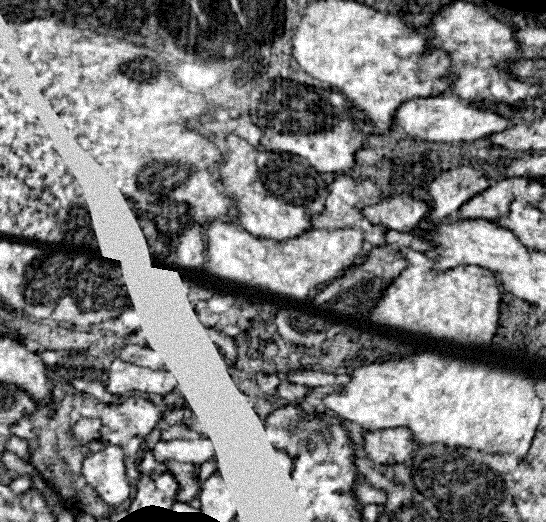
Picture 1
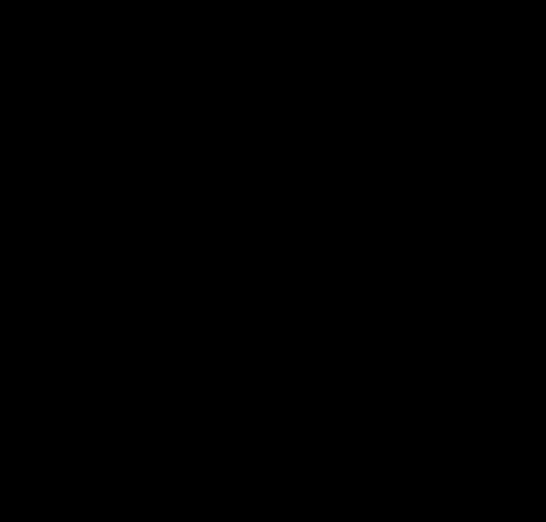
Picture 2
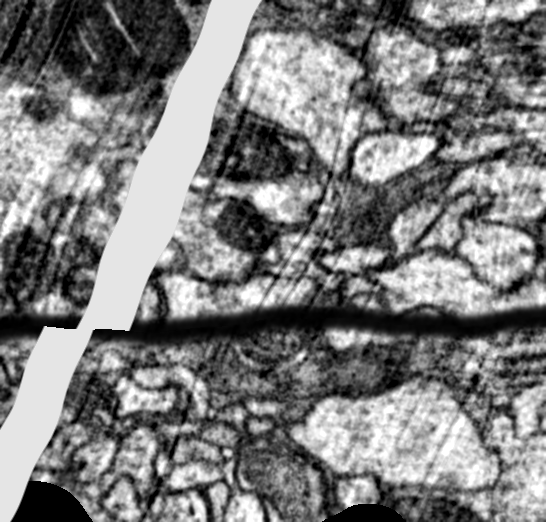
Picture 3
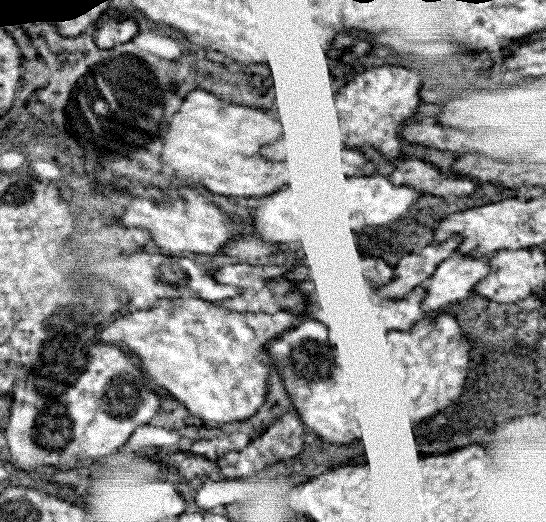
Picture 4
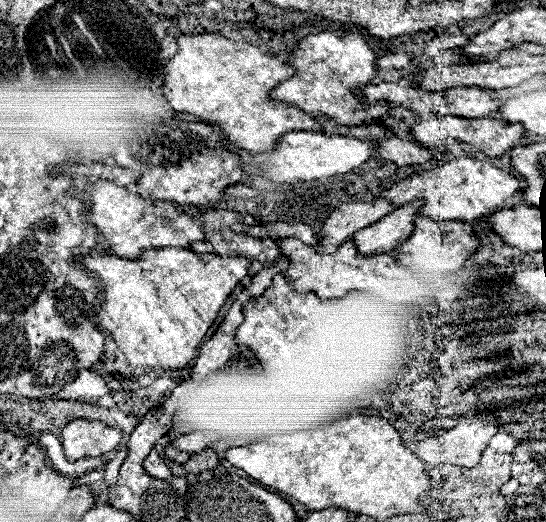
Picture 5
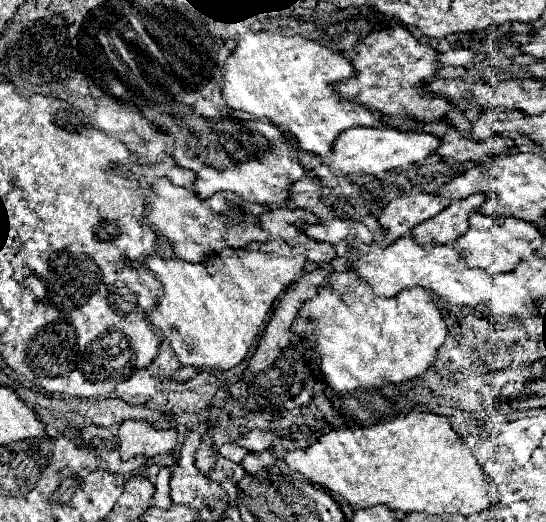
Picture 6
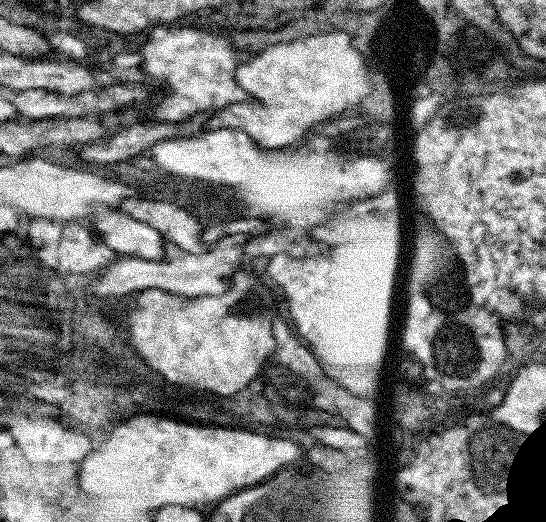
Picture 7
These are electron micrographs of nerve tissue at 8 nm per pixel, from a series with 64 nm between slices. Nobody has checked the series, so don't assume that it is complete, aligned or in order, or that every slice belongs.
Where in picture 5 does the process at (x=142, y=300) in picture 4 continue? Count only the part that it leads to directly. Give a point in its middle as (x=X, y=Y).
(x=130, y=223)

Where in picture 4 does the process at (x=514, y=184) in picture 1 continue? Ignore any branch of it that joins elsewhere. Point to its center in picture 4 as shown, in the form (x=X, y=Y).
(x=454, y=281)

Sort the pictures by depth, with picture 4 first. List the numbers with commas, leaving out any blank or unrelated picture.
4, 7, 5, 6, 3, 1

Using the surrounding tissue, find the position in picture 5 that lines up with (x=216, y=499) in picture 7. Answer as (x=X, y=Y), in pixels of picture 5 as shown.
(x=300, y=501)

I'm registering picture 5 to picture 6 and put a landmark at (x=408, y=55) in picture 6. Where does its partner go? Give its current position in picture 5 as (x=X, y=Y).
(x=356, y=57)

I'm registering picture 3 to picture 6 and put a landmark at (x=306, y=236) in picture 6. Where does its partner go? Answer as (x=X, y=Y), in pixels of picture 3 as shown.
(x=313, y=260)

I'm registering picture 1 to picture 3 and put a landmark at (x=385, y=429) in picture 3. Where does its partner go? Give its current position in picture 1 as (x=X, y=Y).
(x=431, y=382)

